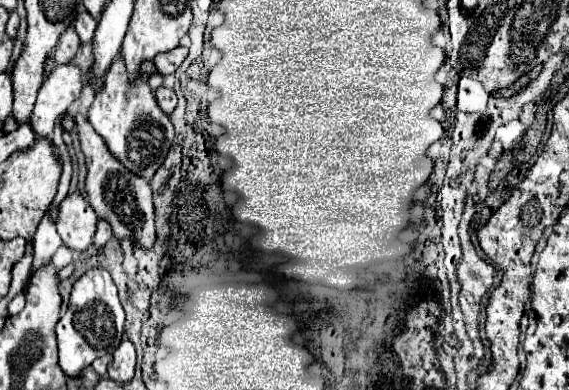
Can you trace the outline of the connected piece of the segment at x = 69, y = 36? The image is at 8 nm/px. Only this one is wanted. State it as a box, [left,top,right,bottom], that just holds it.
[54,25,80,63]

